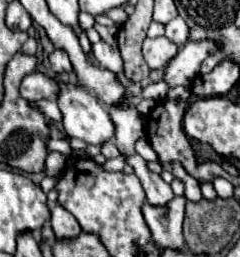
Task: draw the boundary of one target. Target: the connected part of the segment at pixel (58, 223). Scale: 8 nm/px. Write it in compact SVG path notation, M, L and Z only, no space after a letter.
M56 204L50 210L50 220L52 220L52 228L56 236L78 236L78 232L82 230L78 220L60 204Z

